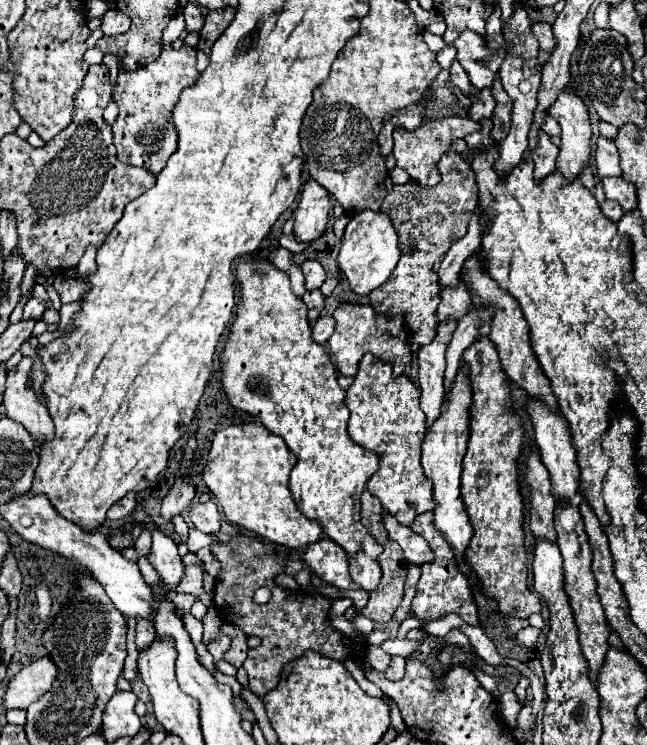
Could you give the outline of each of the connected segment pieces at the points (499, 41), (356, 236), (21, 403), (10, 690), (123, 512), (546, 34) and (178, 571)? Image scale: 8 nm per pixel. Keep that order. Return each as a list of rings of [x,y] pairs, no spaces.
[[[495,6],[493,14],[487,20],[487,36],[481,38],[471,30],[463,30],[455,42],[451,42],[457,50],[457,60],[465,68],[475,90],[491,88],[499,66],[503,62],[505,40],[503,40],[503,22],[501,12]]]
[[[363,210],[351,218],[351,222],[345,228],[345,236],[341,240],[337,262],[341,274],[349,280],[349,286],[355,294],[367,296],[371,290],[385,284],[393,268],[397,266],[399,258],[401,258],[401,250],[397,246],[397,232],[391,220],[383,212]]]
[[[23,358],[15,368],[7,372],[7,388],[5,388],[5,408],[11,420],[17,420],[25,426],[25,430],[33,436],[39,446],[53,436],[53,420],[47,408],[39,402],[33,382],[31,382],[33,360]]]
[[[43,656],[41,660],[35,660],[33,664],[25,666],[19,674],[15,674],[5,690],[3,696],[3,708],[5,710],[27,710],[29,704],[39,700],[45,692],[51,690],[51,684],[55,680],[55,664],[51,658]]]
[[[127,494],[119,504],[115,504],[109,512],[107,512],[107,518],[109,520],[123,520],[123,518],[127,518],[133,510],[135,510],[135,506],[137,506],[137,494]]]
[[[533,24],[533,34],[539,40],[539,62],[545,64],[555,50],[555,36],[551,24]]]
[[[153,530],[153,546],[147,556],[147,560],[153,564],[161,580],[169,586],[169,590],[177,590],[177,584],[181,582],[181,576],[185,574],[185,566],[181,562],[181,556],[177,554],[177,546],[171,538],[161,534],[159,530]]]

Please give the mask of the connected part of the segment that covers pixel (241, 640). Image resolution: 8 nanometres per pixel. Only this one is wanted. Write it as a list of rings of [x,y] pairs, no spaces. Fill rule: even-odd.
[[[223,624],[223,630],[225,630],[225,634],[229,634],[231,636],[231,640],[233,640],[233,644],[231,644],[231,648],[227,650],[227,662],[229,664],[233,664],[235,668],[239,668],[241,664],[243,664],[243,660],[247,658],[247,636],[239,630],[239,628],[235,628],[235,626],[231,626],[231,624]]]

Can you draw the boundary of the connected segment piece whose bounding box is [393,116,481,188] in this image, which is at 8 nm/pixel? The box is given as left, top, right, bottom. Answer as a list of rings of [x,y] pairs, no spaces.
[[[459,116],[441,118],[441,120],[425,120],[425,124],[421,124],[413,132],[407,132],[407,130],[399,128],[399,132],[395,130],[395,134],[393,134],[393,140],[395,140],[393,154],[397,158],[397,166],[403,168],[411,176],[411,180],[415,180],[421,188],[423,186],[435,186],[441,180],[437,164],[439,164],[441,156],[453,144],[453,140],[465,138],[467,134],[477,132],[479,128],[481,128],[479,122],[473,122],[471,118],[459,118]]]

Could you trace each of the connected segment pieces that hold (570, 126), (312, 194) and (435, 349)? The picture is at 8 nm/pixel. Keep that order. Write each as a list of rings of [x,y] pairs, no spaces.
[[[567,88],[559,92],[557,102],[549,108],[561,126],[561,146],[557,156],[557,170],[567,178],[575,180],[589,166],[591,160],[591,122],[587,106],[581,98],[573,96]]]
[[[307,180],[295,212],[293,234],[297,242],[313,242],[321,238],[329,224],[329,194],[315,180]]]
[[[445,320],[439,326],[435,340],[419,350],[419,386],[421,386],[421,410],[427,416],[427,426],[431,426],[443,402],[443,372],[445,372],[445,350],[457,328],[455,320]]]

